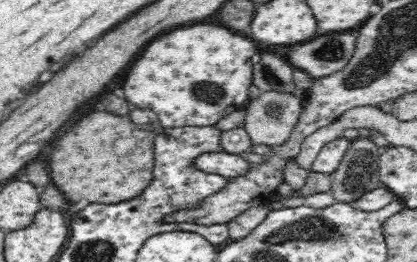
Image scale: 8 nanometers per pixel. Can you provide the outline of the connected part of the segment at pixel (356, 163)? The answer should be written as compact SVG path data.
M354 139L346 150L340 165L329 176L331 193L338 202L350 204L362 195L382 187L379 178L379 161L376 154L360 152Z

